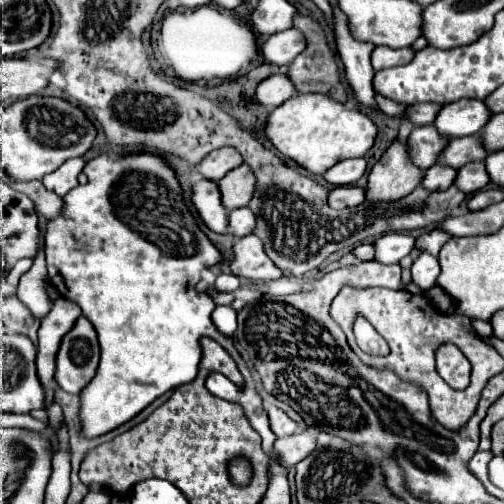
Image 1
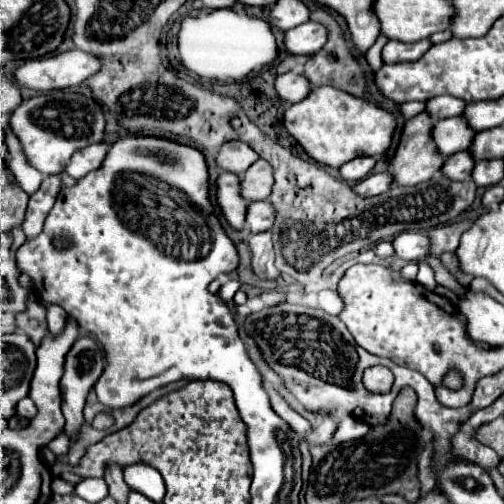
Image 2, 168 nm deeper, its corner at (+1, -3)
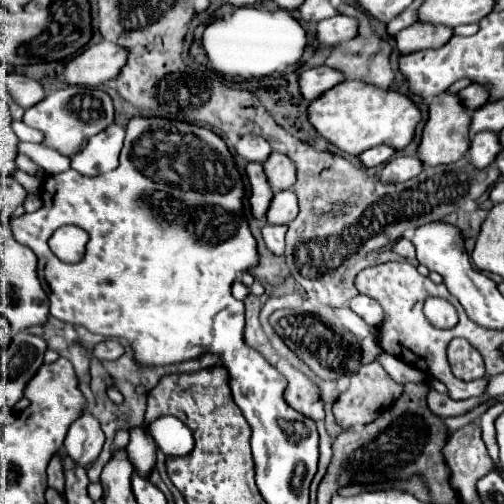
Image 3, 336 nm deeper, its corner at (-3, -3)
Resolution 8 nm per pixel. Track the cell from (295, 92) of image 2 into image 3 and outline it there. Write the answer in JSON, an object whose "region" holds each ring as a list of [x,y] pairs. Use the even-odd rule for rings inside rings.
{"region":[[[315,67],[315,69],[305,69],[299,77],[299,87],[301,93],[305,95],[305,99],[315,101],[319,95],[323,95],[325,91],[329,91],[331,87],[335,87],[337,83],[345,81],[345,75],[333,67]]]}

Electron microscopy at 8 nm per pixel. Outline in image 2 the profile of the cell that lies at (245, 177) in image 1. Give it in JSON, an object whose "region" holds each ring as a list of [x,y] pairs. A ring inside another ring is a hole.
{"region":[[[257,159],[241,177],[241,197],[245,201],[263,201],[273,187],[273,171],[267,161]]]}

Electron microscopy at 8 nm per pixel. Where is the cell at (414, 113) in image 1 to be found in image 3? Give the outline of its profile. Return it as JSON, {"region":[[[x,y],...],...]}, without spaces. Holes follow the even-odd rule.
{"region":[[[471,83],[471,87],[465,87],[463,91],[459,91],[459,97],[469,109],[475,111],[477,107],[483,107],[489,101],[489,91],[479,83]]]}

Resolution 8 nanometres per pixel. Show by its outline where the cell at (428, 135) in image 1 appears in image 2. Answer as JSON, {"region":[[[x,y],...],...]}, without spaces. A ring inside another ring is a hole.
{"region":[[[461,117],[439,119],[431,131],[431,137],[443,159],[447,159],[449,155],[453,155],[457,151],[465,151],[471,143],[473,135],[475,135],[475,131]]]}

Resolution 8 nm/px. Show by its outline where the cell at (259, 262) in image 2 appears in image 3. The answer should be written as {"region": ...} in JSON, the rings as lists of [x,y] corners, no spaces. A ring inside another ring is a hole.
{"region":[[[265,225],[263,227],[263,239],[269,251],[273,251],[275,255],[283,255],[285,251],[285,233],[287,233],[287,225]]]}

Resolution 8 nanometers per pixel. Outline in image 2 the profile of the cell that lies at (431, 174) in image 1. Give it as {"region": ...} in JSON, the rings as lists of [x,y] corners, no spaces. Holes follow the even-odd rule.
{"region":[[[461,151],[461,153],[457,153],[457,155],[451,155],[451,157],[443,163],[441,173],[443,173],[447,179],[451,179],[451,181],[465,181],[465,179],[471,175],[473,167],[475,167],[475,161],[471,159],[469,151]]]}

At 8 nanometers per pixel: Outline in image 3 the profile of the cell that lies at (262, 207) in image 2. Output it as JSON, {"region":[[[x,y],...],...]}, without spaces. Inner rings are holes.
{"region":[[[293,189],[277,191],[267,211],[267,221],[273,225],[287,225],[297,217],[297,213],[299,213],[299,205]]]}

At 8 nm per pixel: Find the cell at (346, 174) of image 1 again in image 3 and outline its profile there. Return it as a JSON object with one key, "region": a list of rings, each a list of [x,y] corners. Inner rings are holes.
{"region":[[[377,145],[377,147],[371,147],[371,149],[363,151],[363,153],[359,155],[359,159],[361,159],[361,163],[363,163],[365,167],[377,167],[377,165],[387,163],[395,153],[397,153],[397,151],[395,151],[393,147],[389,147],[389,145]]]}

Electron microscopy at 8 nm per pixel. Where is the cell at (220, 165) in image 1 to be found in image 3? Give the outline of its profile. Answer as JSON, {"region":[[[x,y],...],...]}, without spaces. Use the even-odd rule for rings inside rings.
{"region":[[[245,135],[241,137],[241,141],[237,143],[235,151],[245,157],[247,161],[265,161],[271,155],[271,145],[259,137],[259,135]]]}

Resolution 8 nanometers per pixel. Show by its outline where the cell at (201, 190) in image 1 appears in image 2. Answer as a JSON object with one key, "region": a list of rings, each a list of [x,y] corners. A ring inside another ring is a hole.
{"region":[[[221,173],[217,177],[217,205],[227,223],[241,231],[245,225],[247,203],[239,197],[239,177],[233,173]]]}

